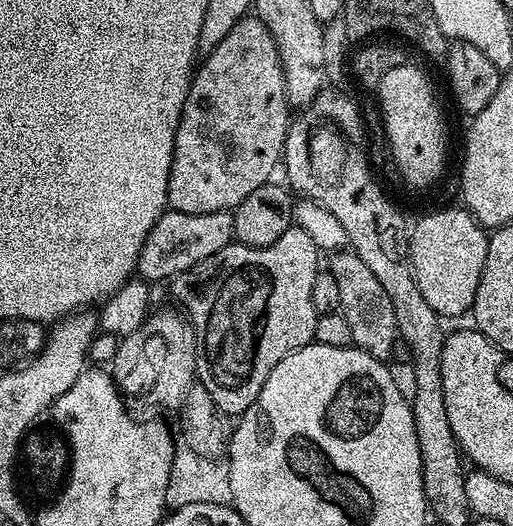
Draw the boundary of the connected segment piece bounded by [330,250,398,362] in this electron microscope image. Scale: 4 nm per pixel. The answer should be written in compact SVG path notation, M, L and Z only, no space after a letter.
M333 251L330 258L330 270L338 281L340 311L343 312L346 322L350 322L352 344L375 360L387 361L393 355L393 348L398 341L394 306L390 306L390 297L386 290L382 290L378 278L374 278L370 266L366 266L366 262L362 262L362 258L358 258L355 252Z

